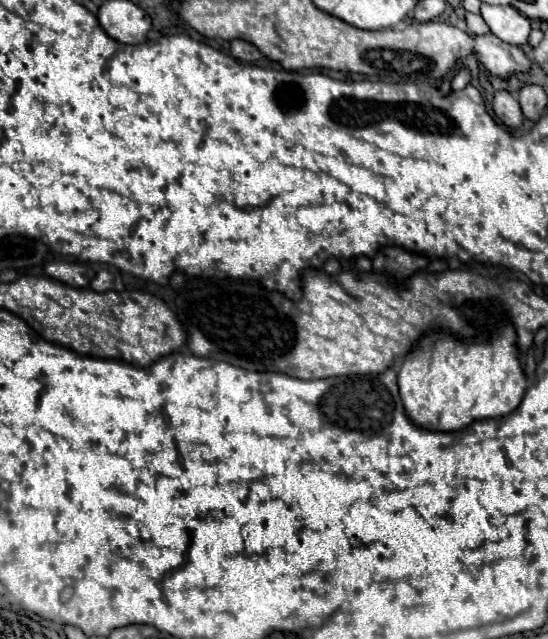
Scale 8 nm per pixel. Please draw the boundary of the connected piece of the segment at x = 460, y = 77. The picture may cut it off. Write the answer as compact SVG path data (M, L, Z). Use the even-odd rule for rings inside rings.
M460 67L452 77L452 89L464 89L470 83L470 71L468 67Z

